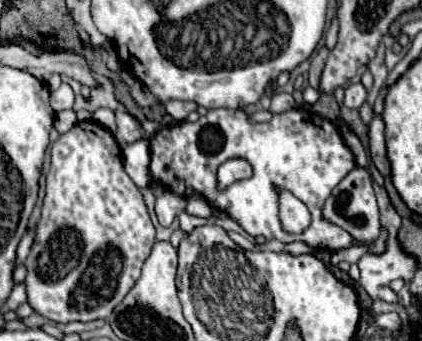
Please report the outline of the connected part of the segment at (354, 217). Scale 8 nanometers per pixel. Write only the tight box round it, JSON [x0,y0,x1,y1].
[323,167,379,265]

